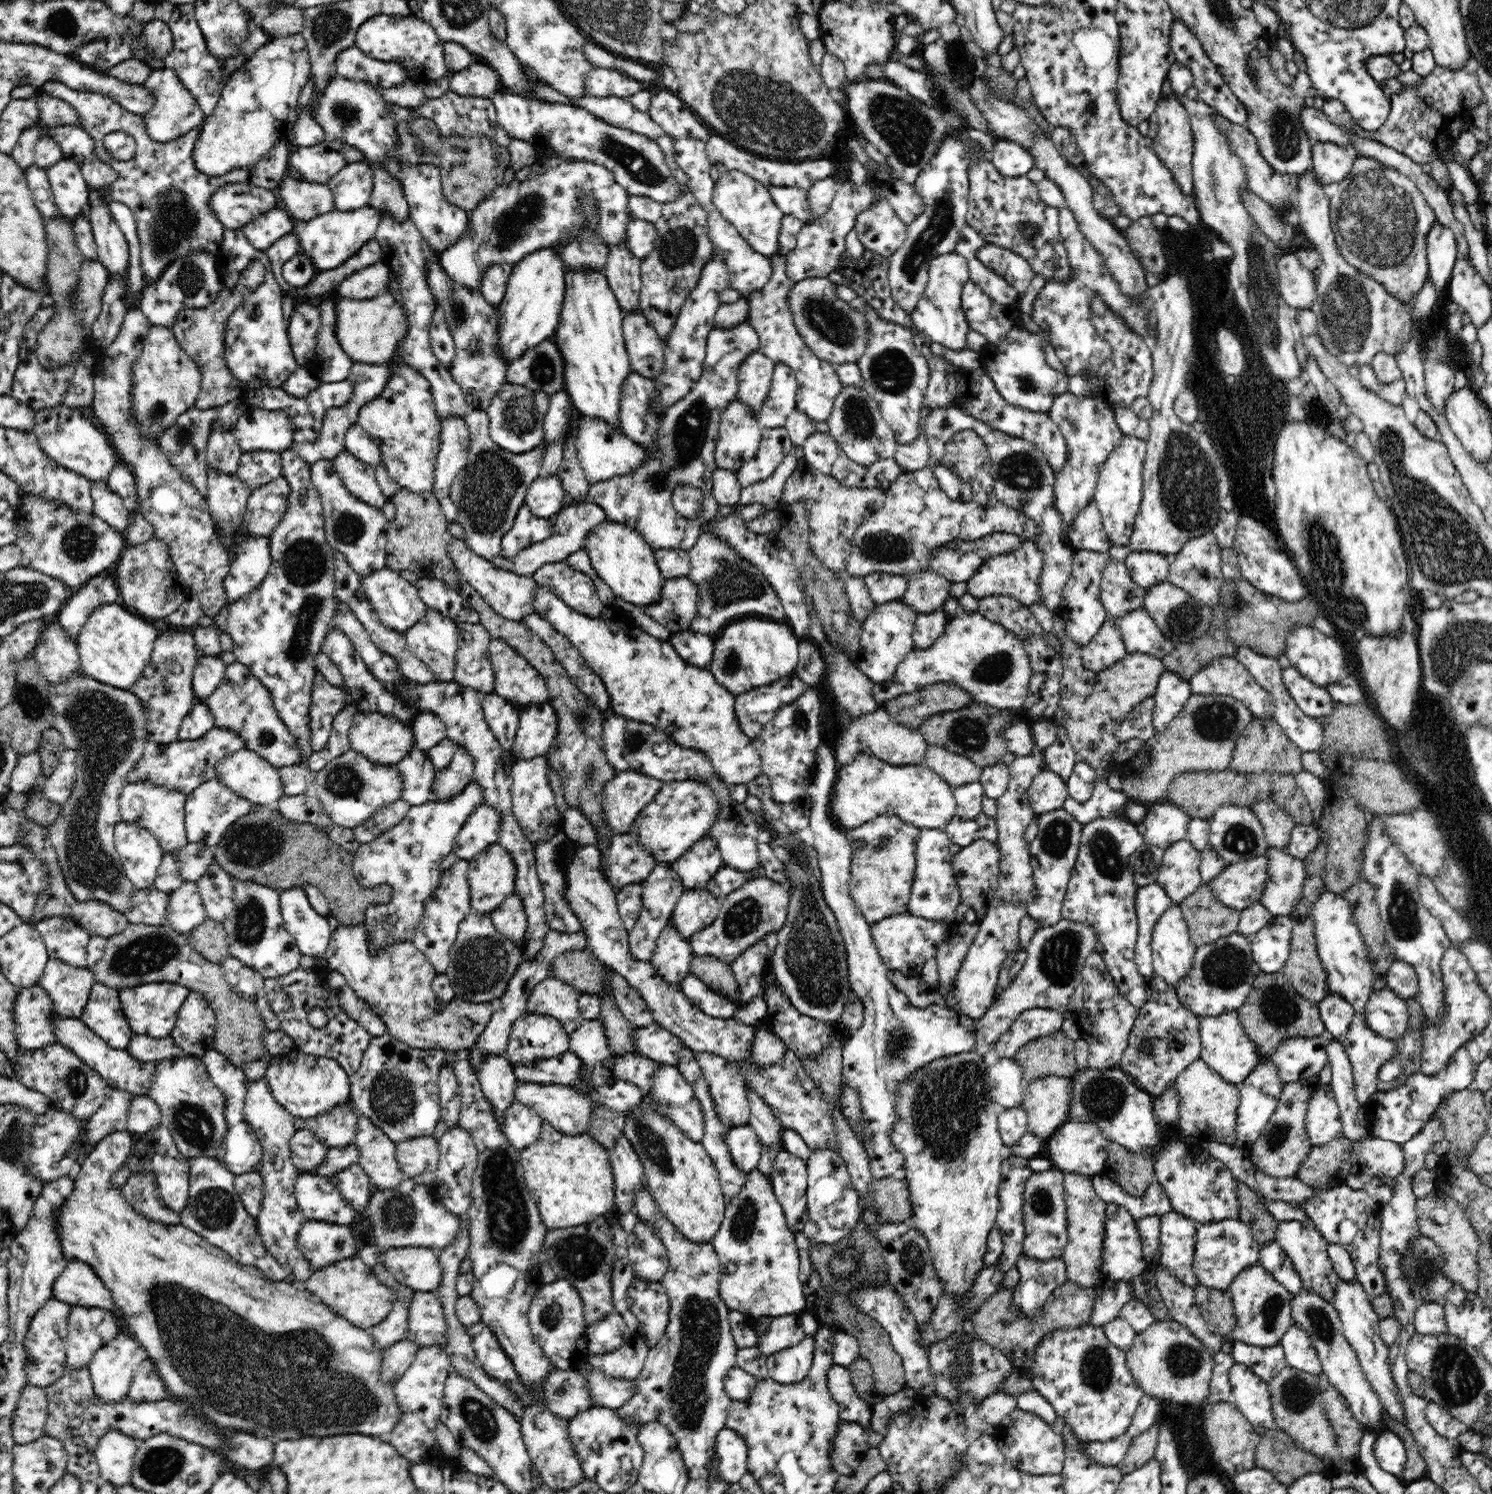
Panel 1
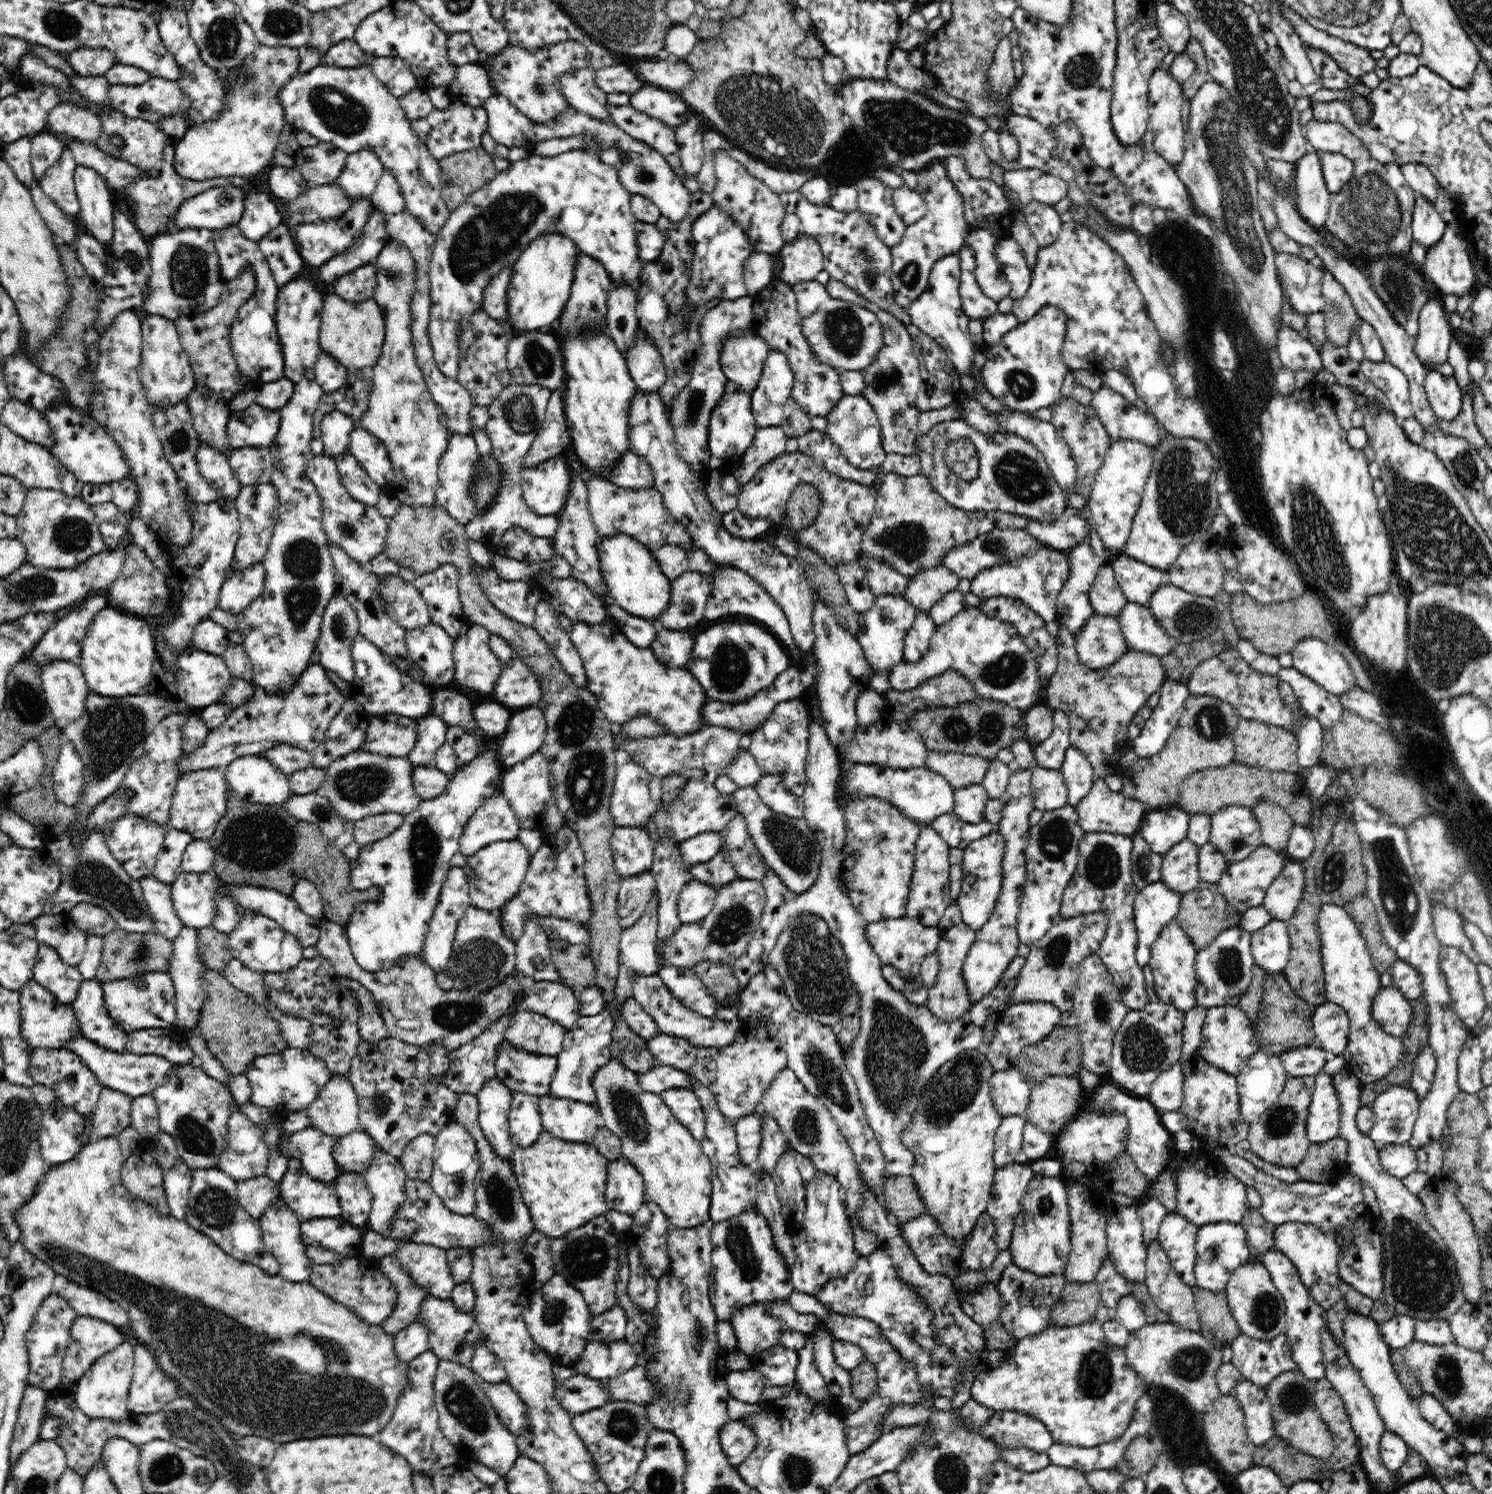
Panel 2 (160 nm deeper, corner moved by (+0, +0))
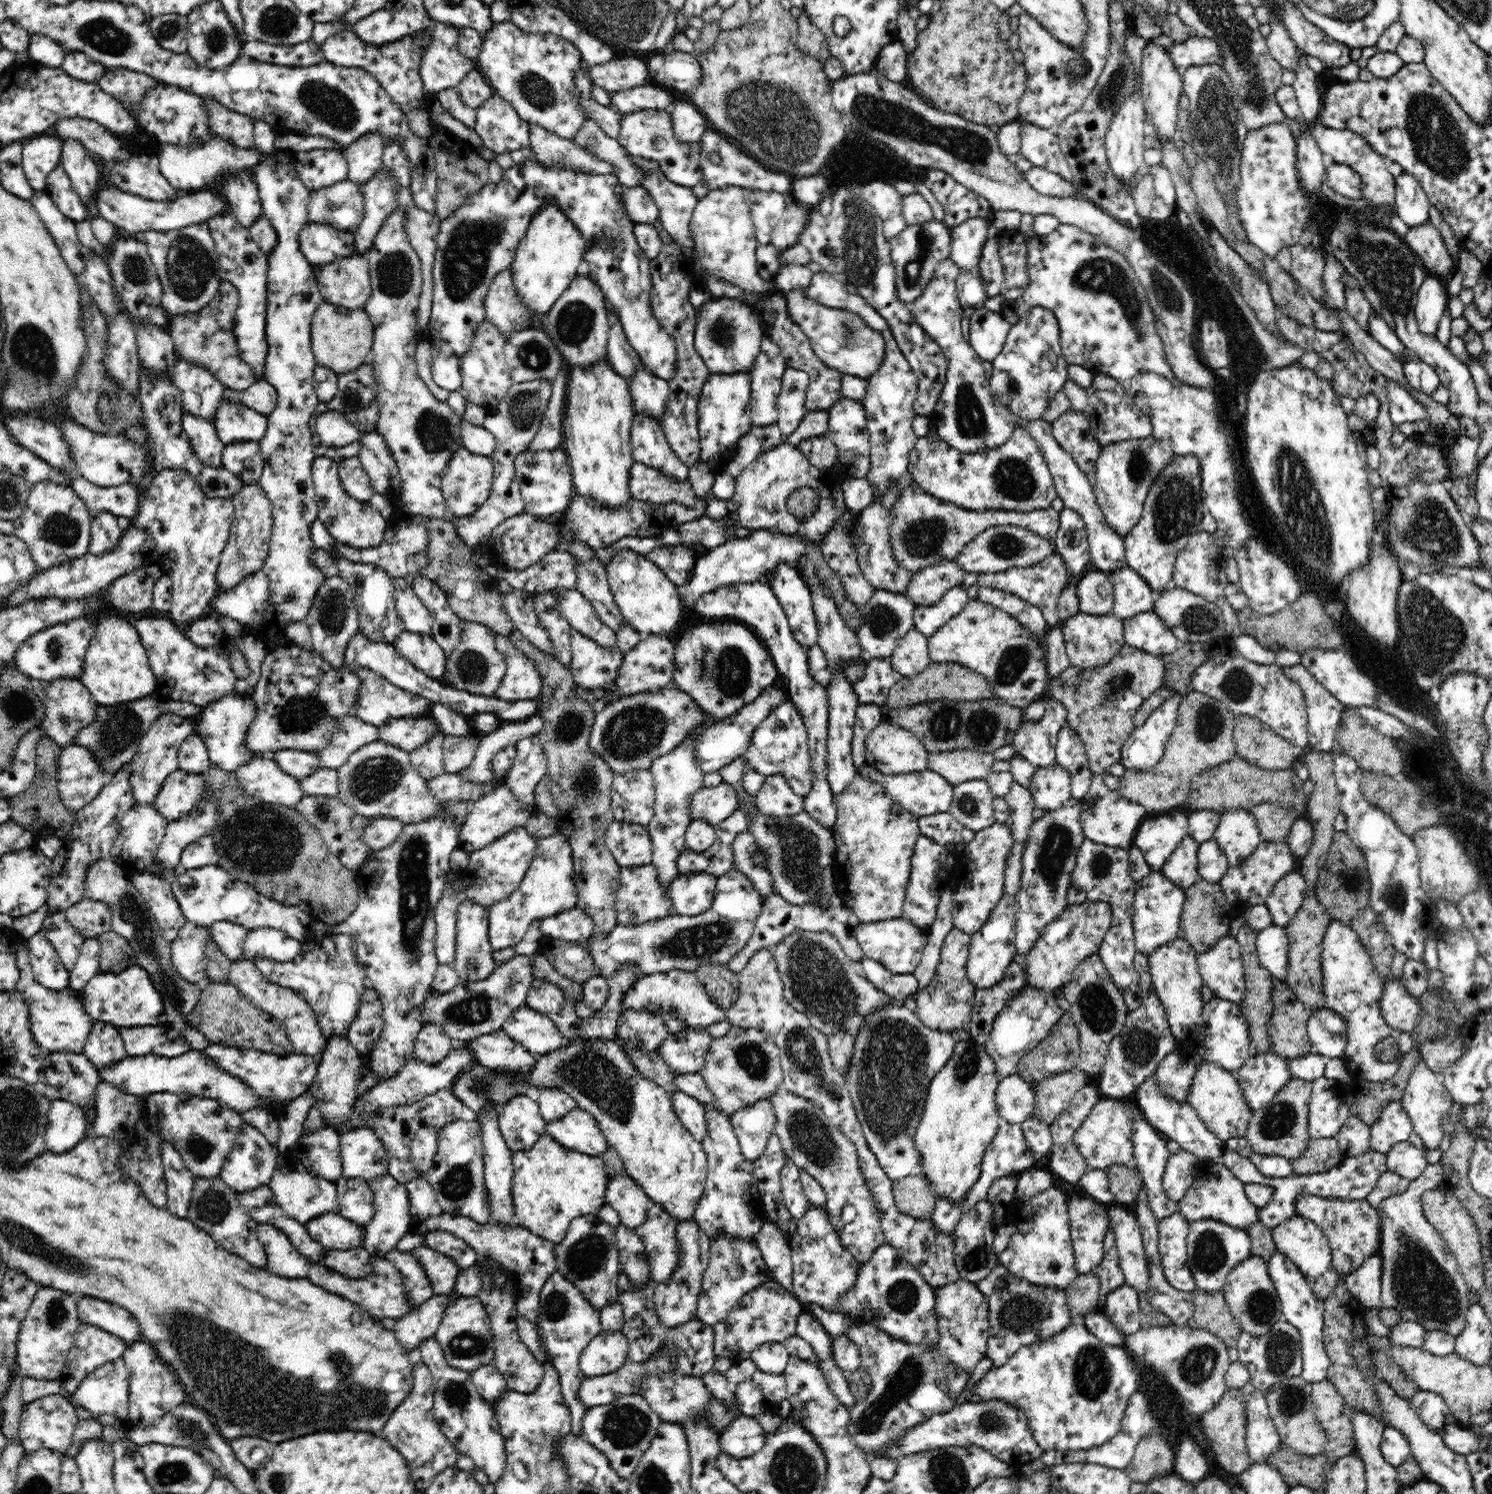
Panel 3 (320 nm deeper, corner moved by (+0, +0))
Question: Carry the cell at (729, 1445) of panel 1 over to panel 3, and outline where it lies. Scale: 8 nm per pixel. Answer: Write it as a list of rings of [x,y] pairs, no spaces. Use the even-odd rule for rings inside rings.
[[[741,1414],[720,1434],[719,1445],[734,1458],[748,1458],[765,1447],[767,1435],[758,1418]]]

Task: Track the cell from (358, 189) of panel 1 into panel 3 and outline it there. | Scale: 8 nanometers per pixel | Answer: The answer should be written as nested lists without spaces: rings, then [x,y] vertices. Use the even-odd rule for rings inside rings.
[[[368,132],[345,149],[348,179],[361,186],[383,168],[386,139],[379,132]]]

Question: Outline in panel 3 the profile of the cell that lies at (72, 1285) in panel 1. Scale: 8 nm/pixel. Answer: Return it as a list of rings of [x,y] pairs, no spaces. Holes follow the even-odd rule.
[[[78,1298],[78,1312],[83,1324],[96,1326],[127,1343],[142,1340],[140,1323],[123,1306],[96,1298]]]

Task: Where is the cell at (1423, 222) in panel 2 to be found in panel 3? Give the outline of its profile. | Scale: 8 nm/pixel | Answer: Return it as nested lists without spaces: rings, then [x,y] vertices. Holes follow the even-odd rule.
[[[1403,172],[1395,178],[1395,208],[1407,226],[1418,226],[1429,220],[1428,197],[1414,176]]]

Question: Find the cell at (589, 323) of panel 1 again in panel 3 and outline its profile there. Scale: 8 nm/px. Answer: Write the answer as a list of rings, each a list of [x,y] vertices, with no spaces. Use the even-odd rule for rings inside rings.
[[[608,360],[589,369],[570,368],[562,448],[568,455],[575,495],[602,509],[624,507],[630,502],[628,479],[634,464],[630,442],[635,416],[629,384],[618,377]]]

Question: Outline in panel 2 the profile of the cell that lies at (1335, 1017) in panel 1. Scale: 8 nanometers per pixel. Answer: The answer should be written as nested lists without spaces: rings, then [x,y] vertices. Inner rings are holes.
[[[1332,1002],[1314,1006],[1310,1024],[1314,1029],[1314,1046],[1342,1055],[1348,1042],[1349,1020],[1346,1011]]]

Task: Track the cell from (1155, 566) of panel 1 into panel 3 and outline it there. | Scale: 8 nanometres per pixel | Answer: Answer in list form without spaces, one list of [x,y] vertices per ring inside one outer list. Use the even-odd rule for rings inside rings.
[[[1126,566],[1108,573],[1112,583],[1114,604],[1112,613],[1121,622],[1152,609],[1152,589],[1140,574]]]

